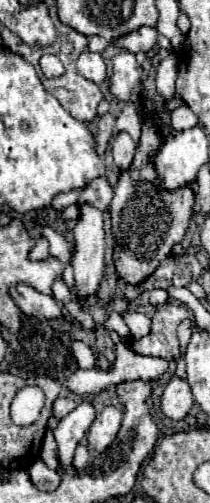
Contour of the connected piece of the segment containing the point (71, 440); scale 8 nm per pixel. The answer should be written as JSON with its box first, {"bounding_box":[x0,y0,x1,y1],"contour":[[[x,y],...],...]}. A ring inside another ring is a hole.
{"bounding_box":[54,403,96,469],"contour":[[[80,403],[72,413],[68,413],[60,425],[54,429],[54,439],[58,445],[60,455],[60,469],[72,467],[72,457],[78,441],[86,435],[88,427],[92,425],[96,411],[90,403]]]}

